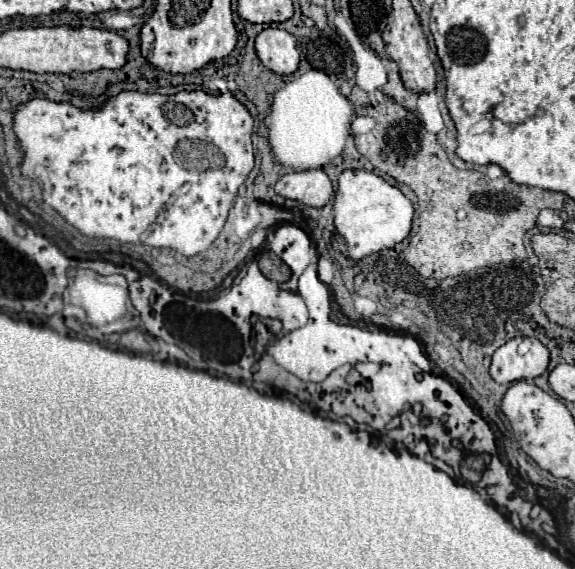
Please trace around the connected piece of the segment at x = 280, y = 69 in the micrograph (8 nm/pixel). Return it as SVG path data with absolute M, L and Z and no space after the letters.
M266 28L256 36L256 54L260 62L282 76L296 72L298 68L298 40L280 28Z

